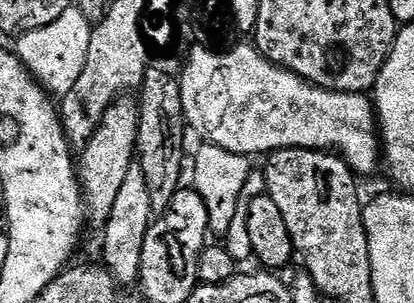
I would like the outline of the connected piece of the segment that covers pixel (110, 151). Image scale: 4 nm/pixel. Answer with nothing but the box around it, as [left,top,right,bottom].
[78,96,140,228]

